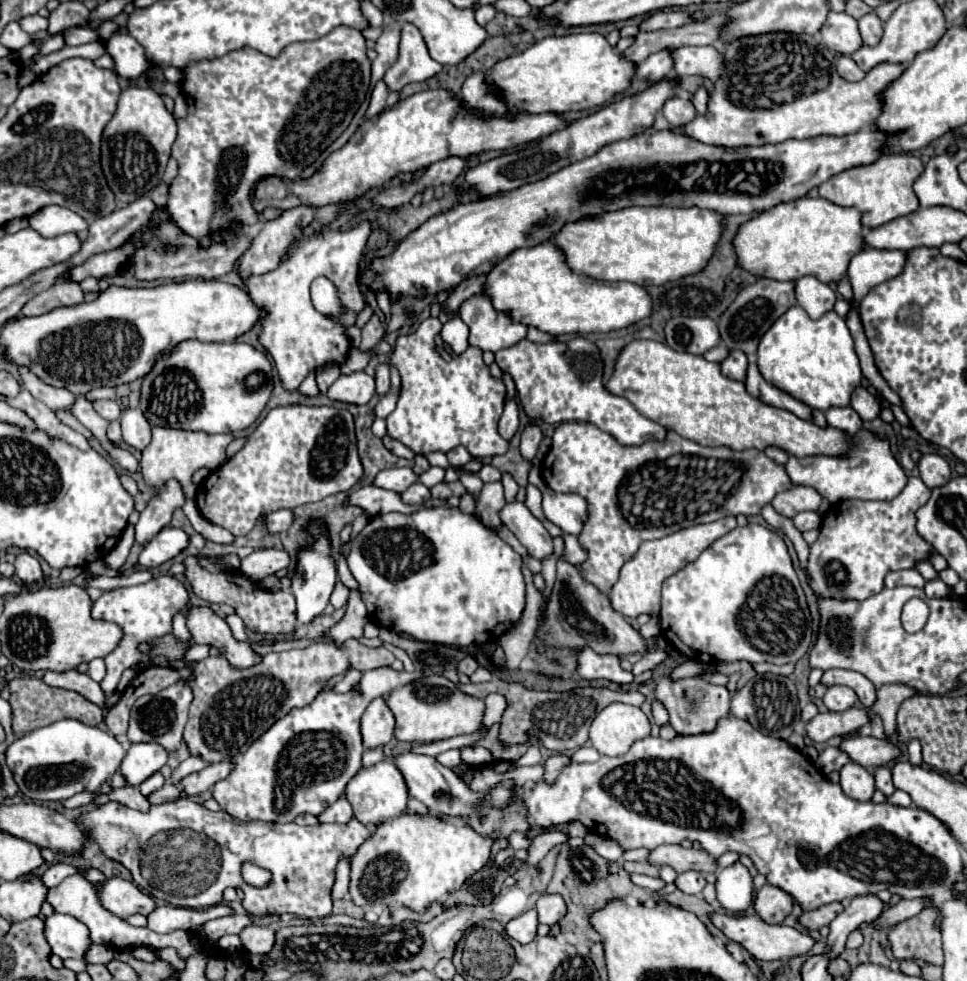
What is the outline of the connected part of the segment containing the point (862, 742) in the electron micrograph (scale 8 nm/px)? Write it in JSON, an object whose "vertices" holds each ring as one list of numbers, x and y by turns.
{"vertices":[[845,737,839,749,845,751,851,761,863,765,869,771,891,763,899,755,899,749,891,741,875,737]]}

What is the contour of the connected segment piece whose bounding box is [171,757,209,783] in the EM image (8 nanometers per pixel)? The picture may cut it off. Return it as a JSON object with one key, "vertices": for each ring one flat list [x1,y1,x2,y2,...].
{"vertices":[[189,757,189,759,185,759,175,771,173,771,173,775,171,775,171,781,173,783,177,783,177,781,181,781,183,777,187,777,187,775,191,775,191,773,195,773,195,771,201,771,201,769,205,769,209,763,205,763,201,757]]}

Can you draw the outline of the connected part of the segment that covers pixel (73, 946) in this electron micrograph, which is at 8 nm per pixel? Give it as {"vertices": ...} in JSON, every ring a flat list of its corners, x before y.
{"vertices":[[53,913,45,919,45,939,51,947,51,953,59,955,61,959,83,959,83,953,91,945,87,927,75,917,59,913]]}

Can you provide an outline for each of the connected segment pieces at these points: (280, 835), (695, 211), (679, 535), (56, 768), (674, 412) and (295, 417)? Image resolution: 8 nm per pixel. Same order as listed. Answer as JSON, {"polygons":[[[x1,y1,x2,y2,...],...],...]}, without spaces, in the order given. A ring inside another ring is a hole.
{"polygons":[[[181,797,173,803,151,805,149,813,139,813,129,809,117,801,109,801,91,813,83,815,81,825,85,829,93,827,91,837,103,849,103,853,119,863,123,863,131,873,133,881,145,889,157,901,175,905,175,907,213,907,221,903,223,891,227,887,243,889,243,907,251,915,281,915,293,913,299,917,325,917,331,913,331,887,335,881,335,865,341,855,353,857,357,847,371,835,373,827,361,825,357,819,351,819,347,825,315,825,315,827,299,827,295,823,265,823,265,821,237,821,227,817,225,811,209,811,203,805,191,801,189,797],[251,863,271,873,271,881,265,887,253,887,243,879,243,865]],[[661,205,661,207,625,207,625,209,619,209,617,213,601,213,601,217,587,217,585,221,573,221,573,225,565,225,565,229,561,229,561,233,557,233,557,237,553,237,553,243,565,255,565,263,569,265,569,269,577,275,585,275,585,277,591,277,597,281,629,281,629,283,637,283,637,285,645,287,645,285,663,285,667,281,675,281,685,275,701,271,705,267,705,263,709,261,709,257,713,255,721,229,723,229,723,215,709,211,709,209,699,209,699,207,687,207,687,209,681,207,679,209,679,207,665,207,665,205]],[[723,517,721,521,713,521,709,525,693,525,689,529,681,529,677,533,665,535,661,539,643,541,639,551,633,559,629,559,619,573,619,581,609,591,609,601,613,609,625,617,639,617,641,613,647,615,659,615,659,603,661,603,661,585,667,577,675,575,679,569,683,569,687,563,695,561,701,551,705,551,715,539,735,529,735,517]],[[63,719,15,739,7,749,7,765,25,797,31,801,61,801,81,791,97,791,119,769,125,753,123,743,109,731]],[[631,341,625,345,607,389,629,399,641,415,699,445,725,445,735,451,779,447,799,459,809,455,841,457,851,449,849,437,841,429,819,427,813,421,799,419,791,411,765,405,749,395,741,381,723,377,719,363,673,351,657,341]],[[301,405,275,407,247,437,245,445,217,469,217,477,207,477,203,485,197,487,195,503,207,521,225,527,235,537,239,537,247,535,259,517,267,517,279,509,293,509,297,505,325,499,327,495,347,491,361,479,361,475,363,467,357,455,353,415,347,409]]]}

